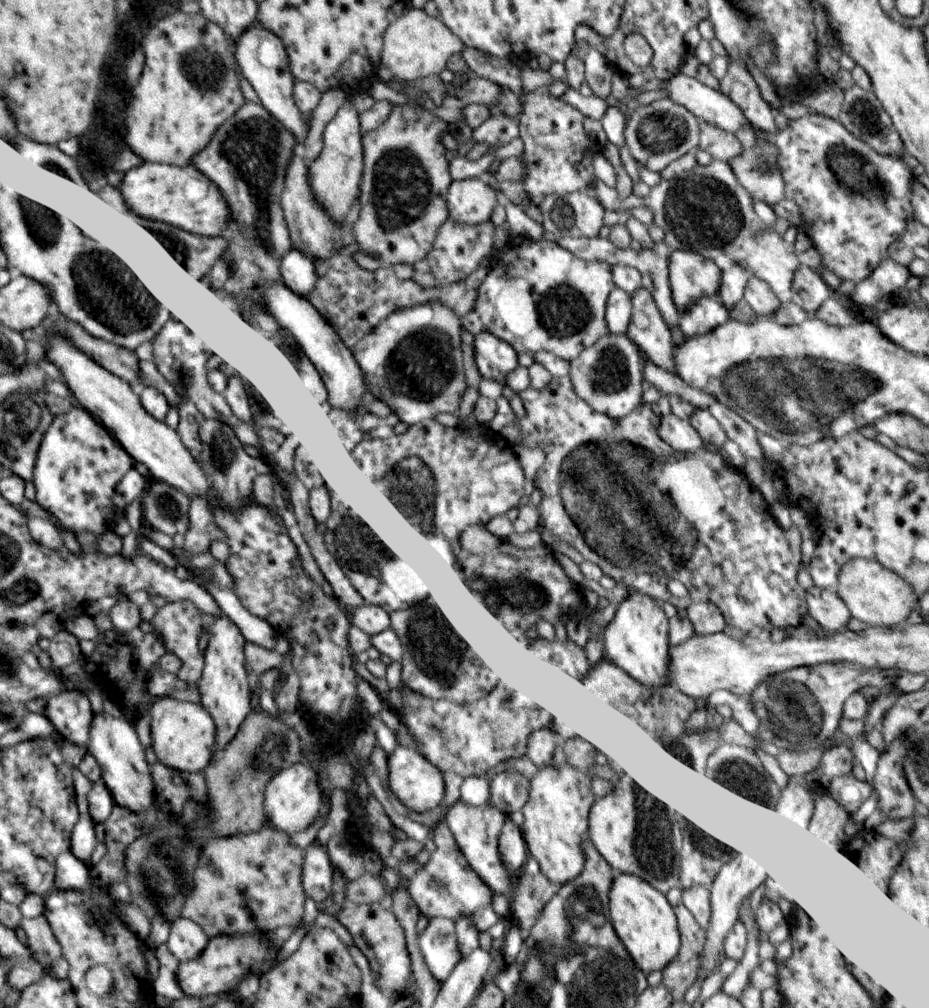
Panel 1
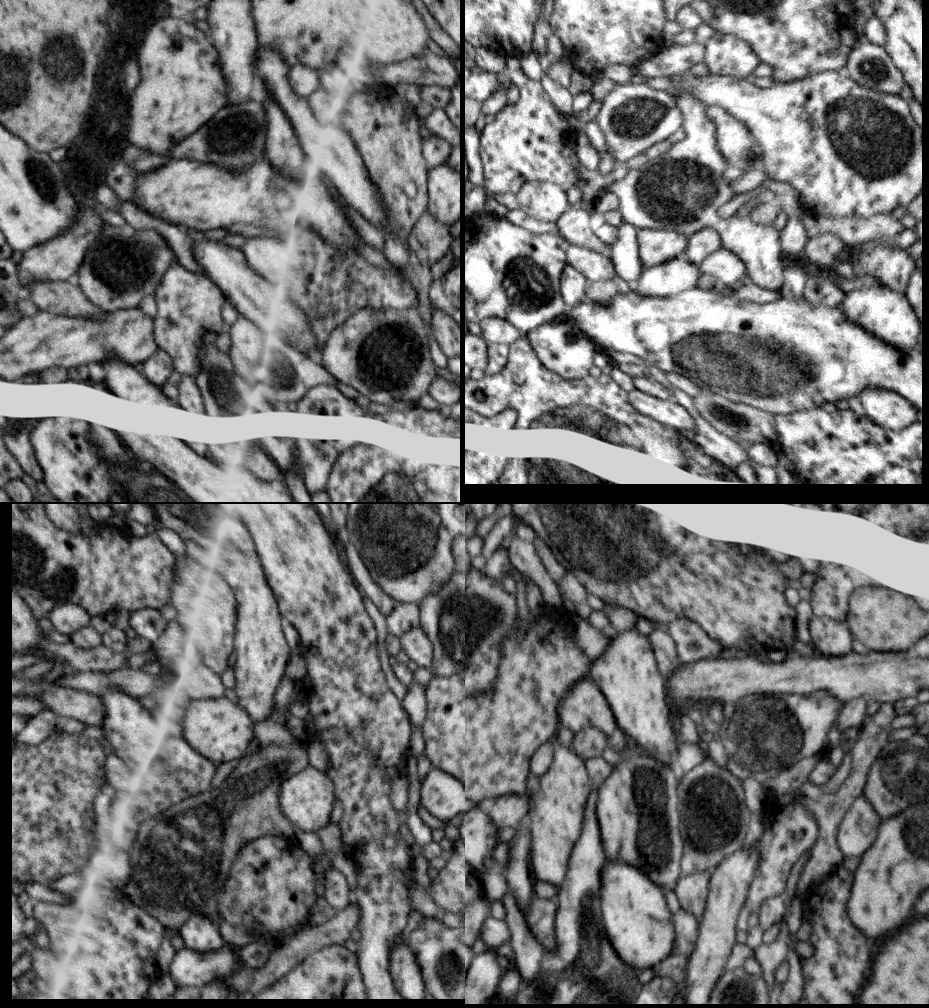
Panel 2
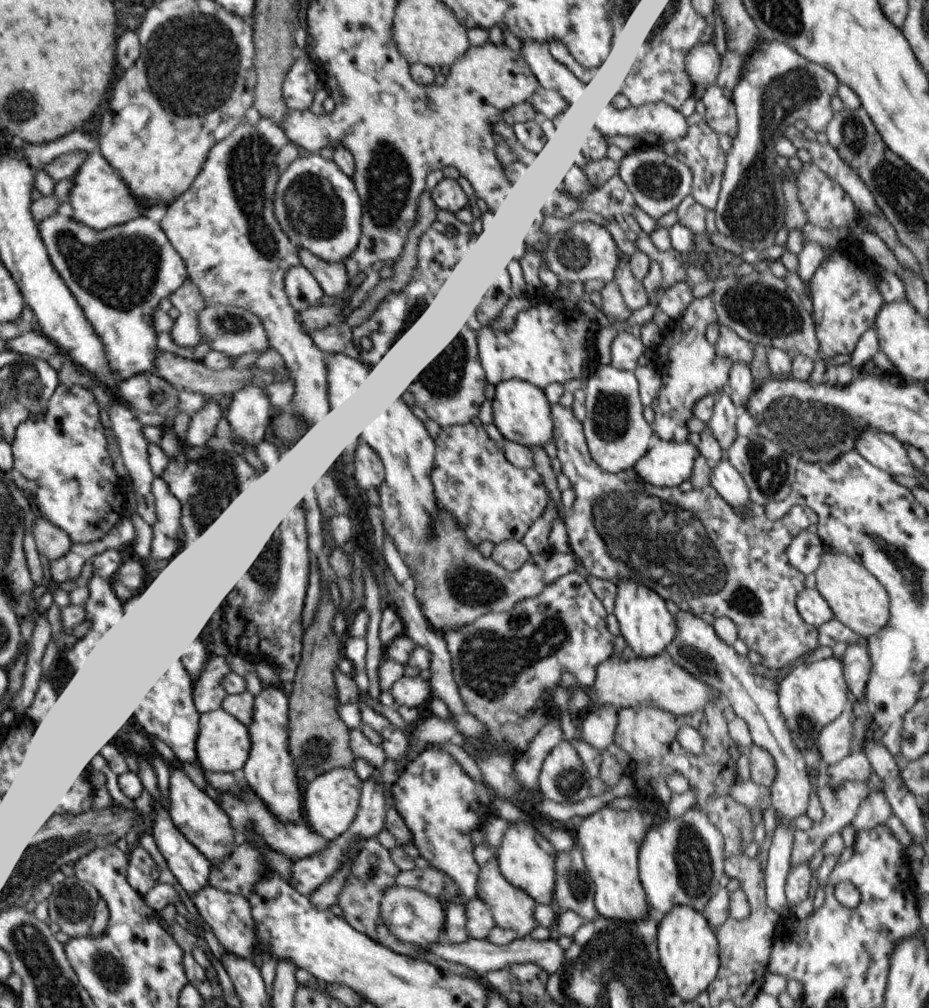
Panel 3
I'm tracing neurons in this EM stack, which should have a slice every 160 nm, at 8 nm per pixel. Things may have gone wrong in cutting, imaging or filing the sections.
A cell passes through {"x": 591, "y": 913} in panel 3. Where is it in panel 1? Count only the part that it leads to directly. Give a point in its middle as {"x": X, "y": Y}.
{"x": 534, "y": 892}

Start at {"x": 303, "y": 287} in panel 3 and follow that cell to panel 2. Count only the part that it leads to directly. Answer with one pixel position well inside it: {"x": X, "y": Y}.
{"x": 269, "y": 257}

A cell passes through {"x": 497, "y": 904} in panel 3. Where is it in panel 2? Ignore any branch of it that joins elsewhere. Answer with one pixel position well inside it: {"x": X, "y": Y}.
{"x": 464, "y": 880}

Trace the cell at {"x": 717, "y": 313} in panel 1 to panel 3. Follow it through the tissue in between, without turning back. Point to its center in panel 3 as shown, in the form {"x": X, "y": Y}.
{"x": 723, "y": 425}

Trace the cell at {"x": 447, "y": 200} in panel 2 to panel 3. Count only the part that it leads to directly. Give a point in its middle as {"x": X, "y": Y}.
{"x": 449, "y": 197}

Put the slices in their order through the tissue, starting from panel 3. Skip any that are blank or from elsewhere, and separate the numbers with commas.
3, 1, 2

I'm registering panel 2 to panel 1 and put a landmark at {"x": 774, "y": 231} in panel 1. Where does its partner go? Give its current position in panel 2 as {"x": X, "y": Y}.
{"x": 764, "y": 203}

